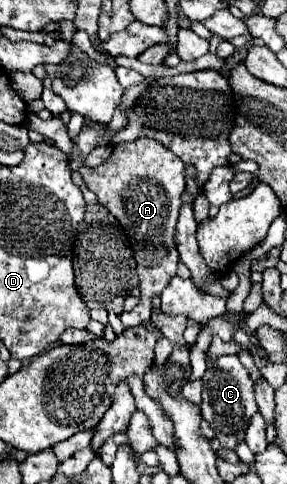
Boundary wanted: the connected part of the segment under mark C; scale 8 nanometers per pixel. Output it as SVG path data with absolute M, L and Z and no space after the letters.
M223 355L215 361L207 359L207 371L201 377L201 381L203 381L201 415L215 429L215 435L217 435L221 447L233 449L245 437L249 419L257 411L257 403L255 403L255 395L253 395L253 381L251 381L247 369L241 365L237 355Z

